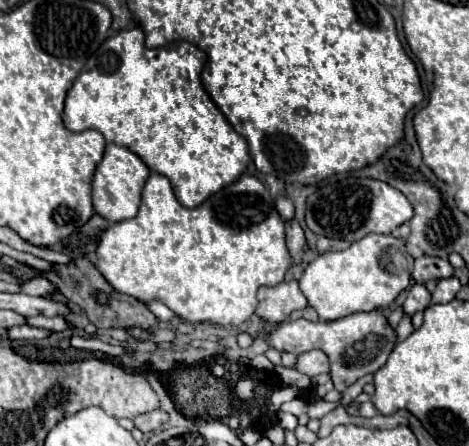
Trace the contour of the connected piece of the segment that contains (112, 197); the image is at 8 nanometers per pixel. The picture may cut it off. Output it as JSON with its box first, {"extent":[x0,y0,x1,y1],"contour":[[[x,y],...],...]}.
{"extent":[92,143,150,221],"contour":[[[108,143],[104,149],[102,161],[96,165],[94,177],[92,177],[92,205],[98,215],[112,221],[124,221],[124,217],[136,215],[136,205],[140,205],[140,189],[144,187],[144,181],[148,179],[150,171],[146,163],[136,157],[130,149],[124,149],[120,145]]]}

